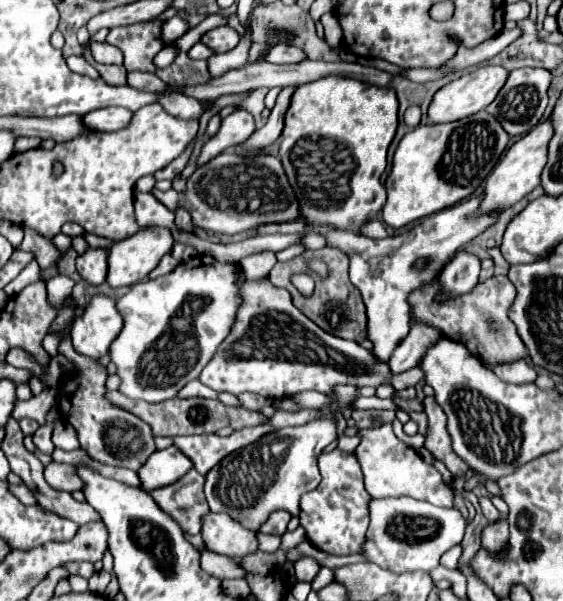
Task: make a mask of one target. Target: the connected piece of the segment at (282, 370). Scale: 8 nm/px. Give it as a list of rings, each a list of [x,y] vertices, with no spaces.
[[[260,278],[254,282],[246,282],[242,288],[242,306],[238,310],[236,326],[232,328],[232,334],[220,344],[220,350],[216,352],[216,358],[202,370],[200,382],[214,388],[216,392],[256,392],[264,398],[288,398],[294,394],[300,394],[304,390],[316,390],[322,394],[330,394],[336,384],[352,384],[356,388],[372,386],[378,388],[382,384],[390,384],[394,392],[404,390],[408,386],[416,386],[422,378],[424,372],[422,368],[412,368],[402,374],[392,374],[390,366],[382,360],[378,360],[372,350],[362,348],[360,344],[344,338],[336,338],[324,330],[320,330],[310,318],[306,318],[294,304],[284,288],[276,288],[268,278]]]

